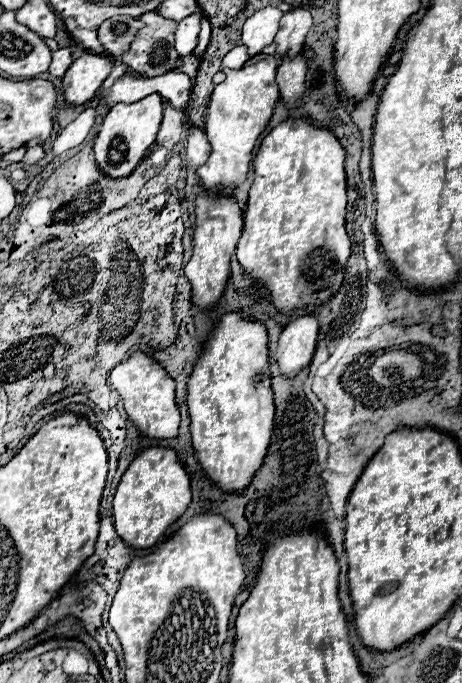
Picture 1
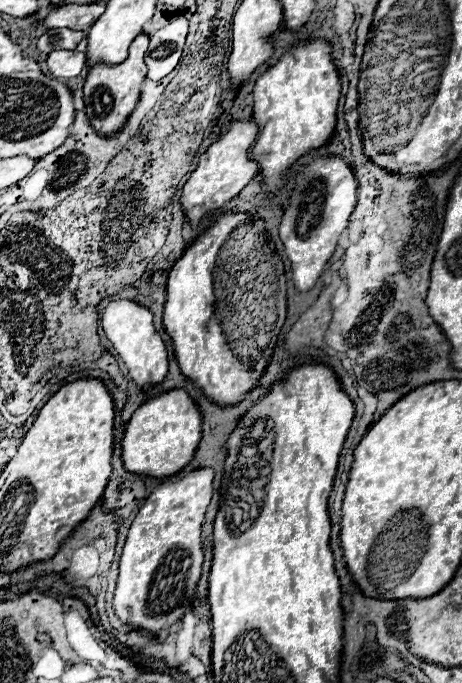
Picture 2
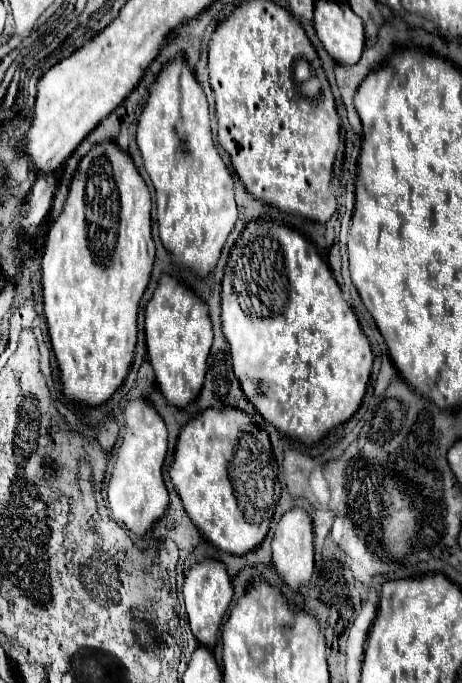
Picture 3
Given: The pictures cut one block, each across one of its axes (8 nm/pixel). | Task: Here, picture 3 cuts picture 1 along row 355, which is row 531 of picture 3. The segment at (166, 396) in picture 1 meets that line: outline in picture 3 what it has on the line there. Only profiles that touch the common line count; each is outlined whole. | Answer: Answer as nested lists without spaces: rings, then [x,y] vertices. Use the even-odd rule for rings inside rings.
[[[140,398],[126,404],[124,438],[116,452],[116,462],[108,480],[108,506],[112,518],[134,534],[142,536],[168,508],[168,492],[162,478],[162,464],[168,448],[168,430],[156,408]]]

